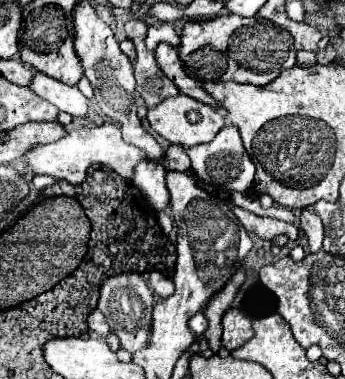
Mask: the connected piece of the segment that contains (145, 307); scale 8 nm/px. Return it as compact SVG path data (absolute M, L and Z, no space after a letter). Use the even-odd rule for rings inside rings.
M140 274L112 276L112 278L104 280L104 284L100 288L98 310L106 316L108 326L120 338L120 348L128 350L130 354L148 346L148 338L152 336L152 306L154 306L154 294L146 286L146 282Z

